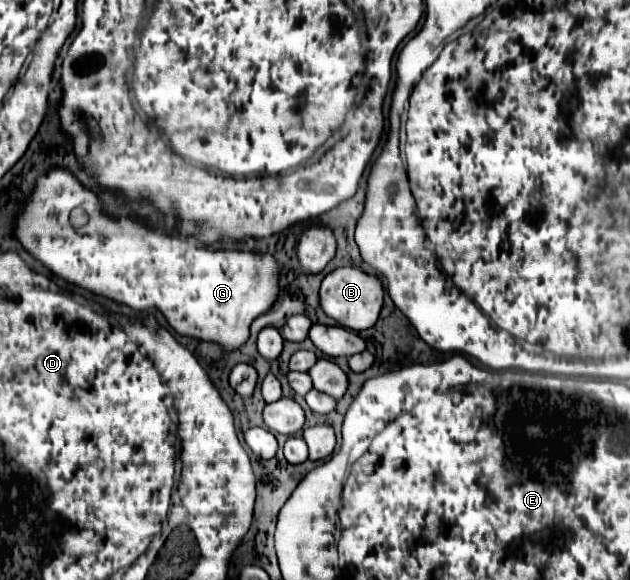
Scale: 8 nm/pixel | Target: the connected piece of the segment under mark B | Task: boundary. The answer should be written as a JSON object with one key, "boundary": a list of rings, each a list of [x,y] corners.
{"boundary":[[[341,267],[325,275],[319,291],[319,301],[327,317],[335,319],[337,323],[353,331],[363,331],[363,329],[371,329],[379,319],[379,311],[383,305],[383,287],[377,277],[367,275],[361,269]]]}

